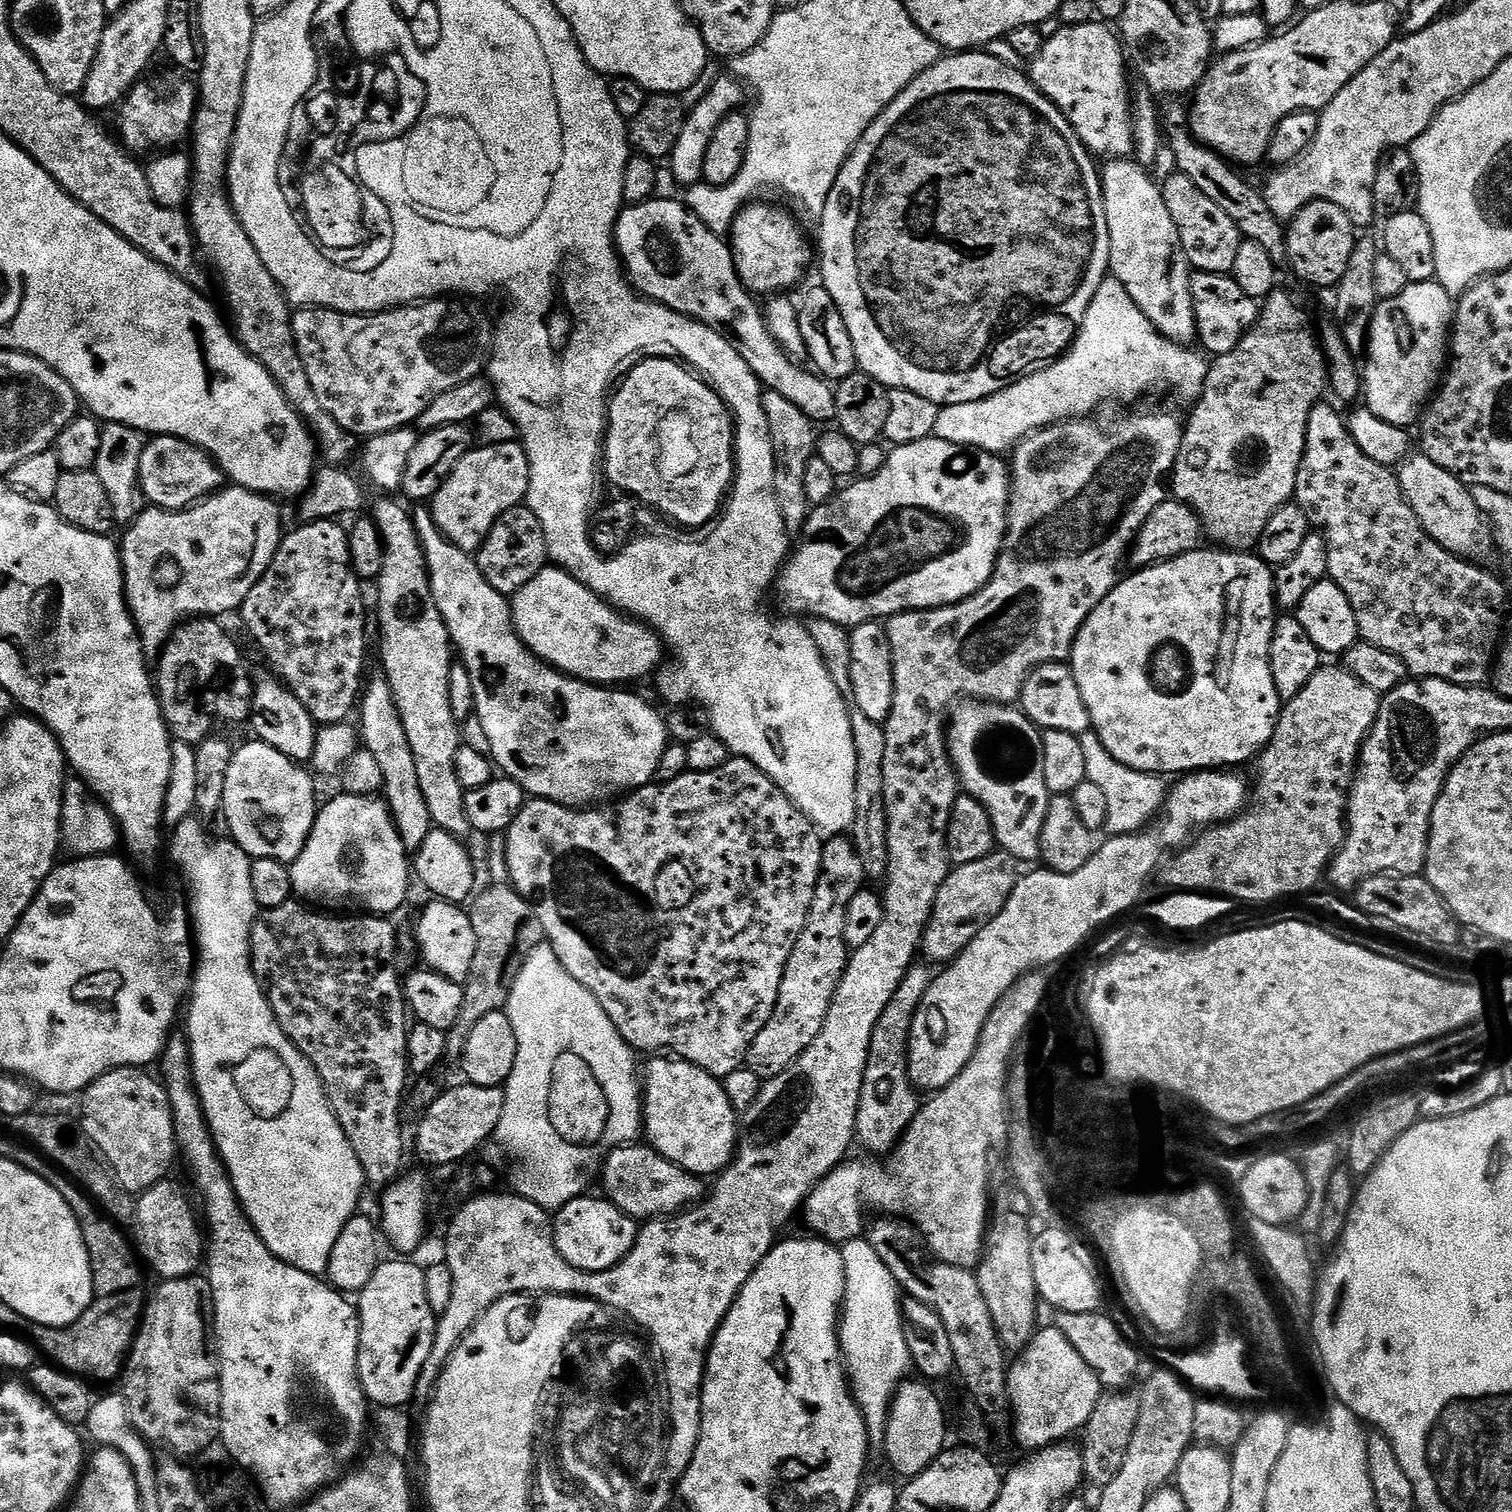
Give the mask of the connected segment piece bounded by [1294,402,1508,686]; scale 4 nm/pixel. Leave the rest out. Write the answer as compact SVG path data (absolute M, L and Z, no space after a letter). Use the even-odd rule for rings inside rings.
M1327 402L1315 404L1310 410L1310 422L1306 426L1306 446L1296 479L1294 503L1300 507L1302 514L1306 514L1309 525L1326 538L1327 579L1333 580L1342 590L1342 594L1346 594L1346 598L1350 598L1350 606L1354 606L1354 618L1358 622L1360 640L1363 643L1382 646L1382 650L1390 650L1390 654L1398 654L1398 658L1402 658L1402 662L1406 662L1409 673L1416 678L1436 676L1439 680L1445 680L1451 684L1480 686L1491 677L1494 671L1494 661L1506 631L1504 607L1508 604L1508 592L1504 589L1503 582L1494 573L1479 568L1481 566L1479 563L1469 562L1452 552L1447 552L1442 545L1429 538L1424 527L1418 522L1414 510L1406 502L1399 475L1391 467L1374 462L1374 458L1366 458L1366 454L1362 454L1362 450L1358 450L1358 442L1354 442L1345 417L1343 415L1340 417Z

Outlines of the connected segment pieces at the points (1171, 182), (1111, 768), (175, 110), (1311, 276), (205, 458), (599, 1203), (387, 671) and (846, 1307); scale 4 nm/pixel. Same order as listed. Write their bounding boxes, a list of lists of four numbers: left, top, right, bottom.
[[1162,171,1242,273],[1080,730,1170,837],[116,76,197,153],[1286,200,1358,289],[138,435,226,512],[552,1195,638,1272],[370,498,472,838],[838,1246,913,1446]]

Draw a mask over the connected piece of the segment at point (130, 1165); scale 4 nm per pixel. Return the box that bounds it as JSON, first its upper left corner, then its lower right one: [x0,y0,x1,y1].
[80,1068,178,1194]

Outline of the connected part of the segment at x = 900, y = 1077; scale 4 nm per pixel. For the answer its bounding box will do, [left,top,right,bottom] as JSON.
[856,966,933,1153]

